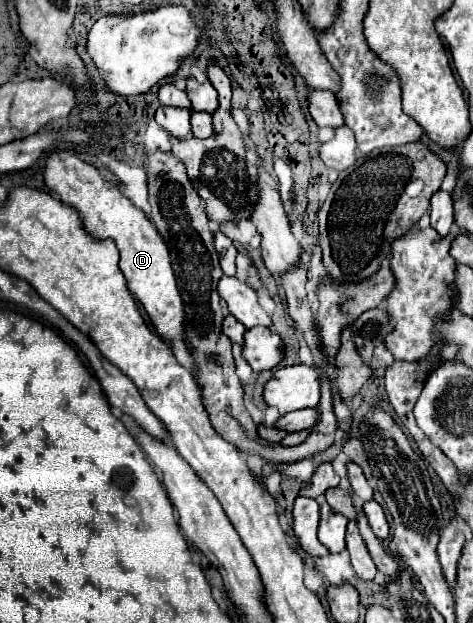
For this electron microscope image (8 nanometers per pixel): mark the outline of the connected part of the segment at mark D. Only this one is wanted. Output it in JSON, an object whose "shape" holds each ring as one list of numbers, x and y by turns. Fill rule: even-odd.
{"shape":[[67,149,51,151,45,159,43,167,45,185,67,205,75,207,83,219,85,229,95,239,113,239,119,249,119,269,127,279,127,287,131,295,145,307,153,327,165,341,173,341,175,337,183,339,183,301,179,297,177,281,171,269,169,249,155,229,155,225,145,217,141,209,137,209,117,185,107,183,97,167,85,163,75,153]]}

